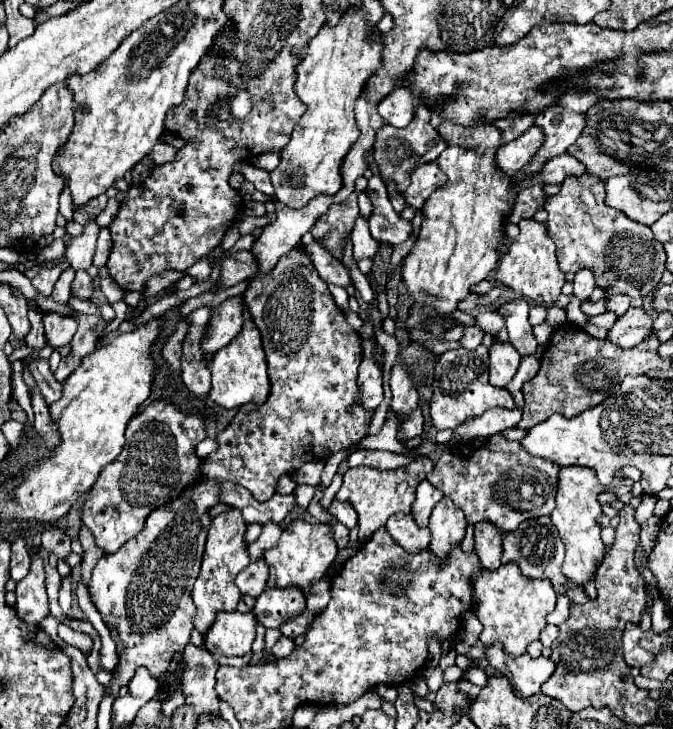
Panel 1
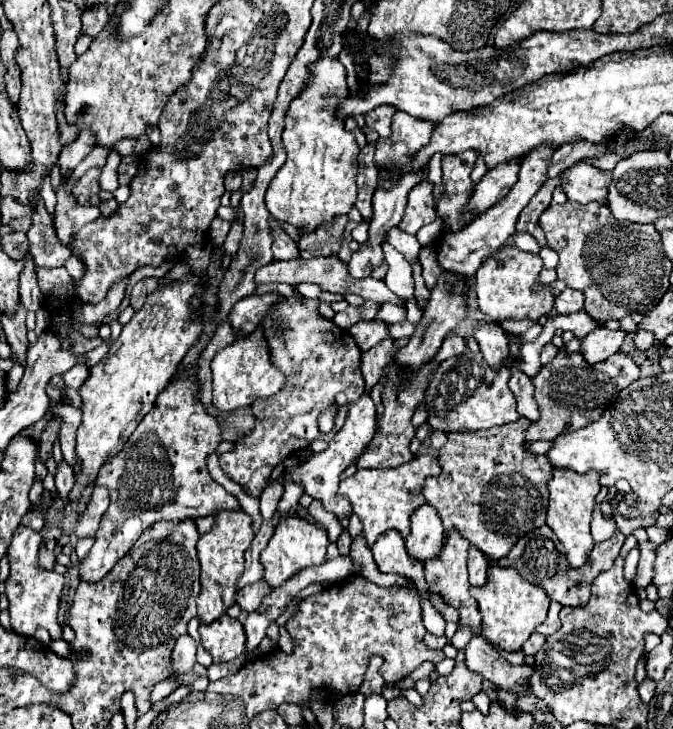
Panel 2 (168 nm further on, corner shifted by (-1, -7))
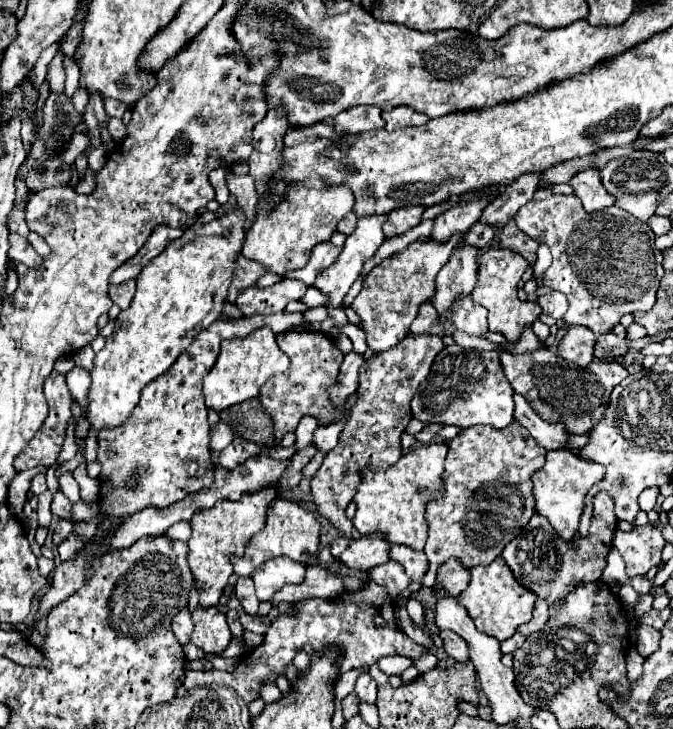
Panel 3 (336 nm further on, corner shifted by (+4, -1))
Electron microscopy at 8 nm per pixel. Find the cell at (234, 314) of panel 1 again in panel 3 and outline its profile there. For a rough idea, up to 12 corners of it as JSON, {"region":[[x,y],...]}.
{"region":[[285,277],[267,289],[249,287],[237,297],[245,317],[283,311],[307,291]]}

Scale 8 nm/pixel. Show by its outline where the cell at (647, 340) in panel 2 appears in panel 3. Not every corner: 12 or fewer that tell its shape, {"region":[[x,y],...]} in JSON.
{"region":[[613,333],[595,341],[597,359],[615,359],[627,353],[625,339]]}

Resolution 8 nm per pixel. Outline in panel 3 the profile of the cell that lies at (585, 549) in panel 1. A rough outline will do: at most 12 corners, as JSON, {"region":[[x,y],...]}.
{"region":[[569,449],[533,473],[535,511],[563,541],[577,533],[585,493],[605,467]]}

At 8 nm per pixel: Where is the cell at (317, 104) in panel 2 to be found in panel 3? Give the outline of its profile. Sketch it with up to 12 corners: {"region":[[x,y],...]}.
{"region":[[347,185],[259,199],[241,249],[279,277],[305,267],[353,209]]}

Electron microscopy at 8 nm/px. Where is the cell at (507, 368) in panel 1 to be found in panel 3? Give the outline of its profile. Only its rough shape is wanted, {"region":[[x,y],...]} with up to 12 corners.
{"region":[[457,297],[449,311],[457,329],[487,333],[487,309]]}

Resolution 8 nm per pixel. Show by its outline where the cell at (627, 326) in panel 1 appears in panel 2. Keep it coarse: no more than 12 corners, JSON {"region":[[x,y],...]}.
{"region":[[598,327],[582,339],[588,363],[620,351],[626,331]]}

